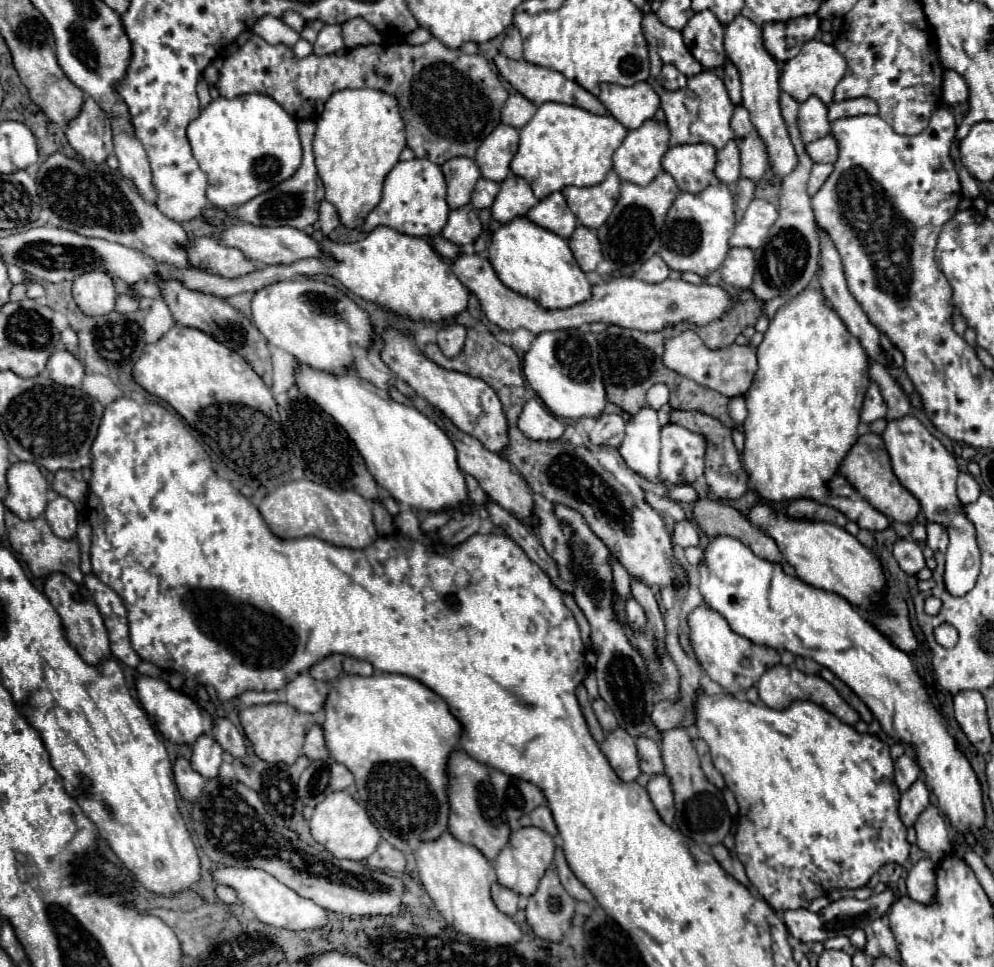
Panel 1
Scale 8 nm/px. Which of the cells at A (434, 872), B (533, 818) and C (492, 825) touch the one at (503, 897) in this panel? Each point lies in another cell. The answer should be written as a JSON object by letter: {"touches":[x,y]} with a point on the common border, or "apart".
{"A":{"touches":[496,905]},"B":"apart","C":"apart"}

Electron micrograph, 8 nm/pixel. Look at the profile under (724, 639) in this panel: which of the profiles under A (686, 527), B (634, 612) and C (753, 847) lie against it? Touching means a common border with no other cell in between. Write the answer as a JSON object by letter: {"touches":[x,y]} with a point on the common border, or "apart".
{"A":"apart","B":"apart","C":{"touches":[730,693]}}

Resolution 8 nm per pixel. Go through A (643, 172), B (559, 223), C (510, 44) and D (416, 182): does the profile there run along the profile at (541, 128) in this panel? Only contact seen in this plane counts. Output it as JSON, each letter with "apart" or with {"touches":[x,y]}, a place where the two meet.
{"A":{"touches":[616,149]},"B":{"touches":[549,195]},"C":"apart","D":"apart"}

